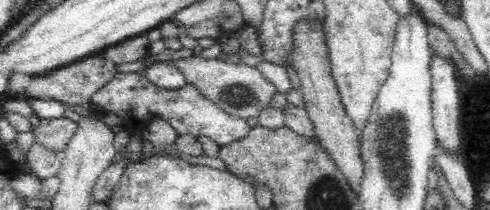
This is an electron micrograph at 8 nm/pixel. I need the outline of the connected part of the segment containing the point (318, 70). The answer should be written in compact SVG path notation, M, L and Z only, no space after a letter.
M303 19L294 24L294 45L291 63L300 79L303 102L308 117L312 121L315 135L321 146L331 155L335 166L343 173L355 194L359 194L363 178L363 160L358 144L358 132L354 130L352 119L346 115L338 94L335 80L331 75L331 62L327 50L326 32L322 22Z

